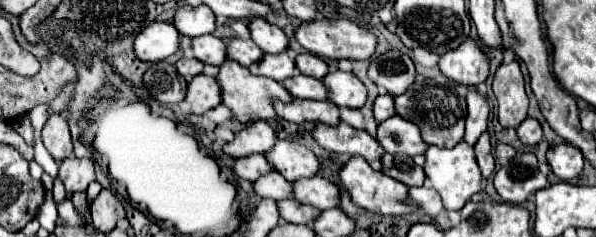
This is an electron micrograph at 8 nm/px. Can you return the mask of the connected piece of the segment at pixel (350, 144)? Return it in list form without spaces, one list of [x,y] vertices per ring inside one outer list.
[[[344,122],[336,126],[328,124],[314,124],[312,130],[314,140],[328,152],[344,152],[344,154],[360,154],[374,170],[380,170],[380,156],[378,156],[378,142],[366,130],[356,130]]]

